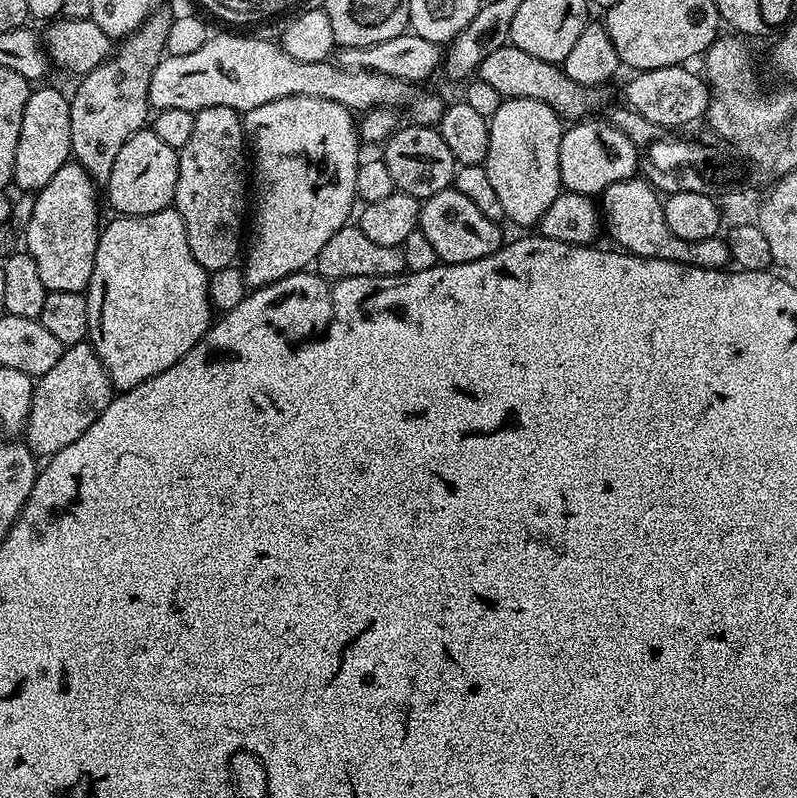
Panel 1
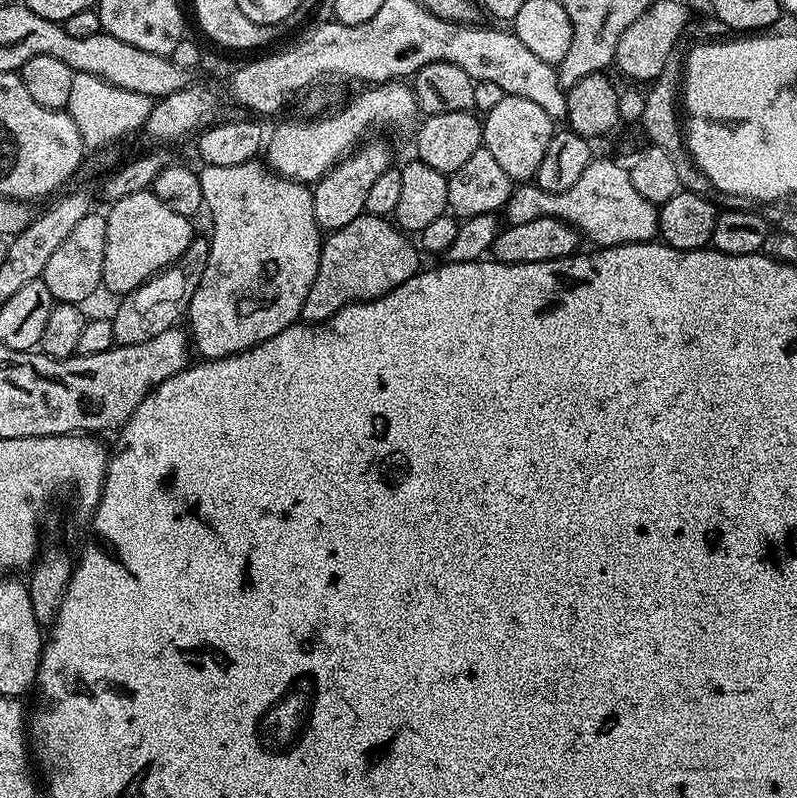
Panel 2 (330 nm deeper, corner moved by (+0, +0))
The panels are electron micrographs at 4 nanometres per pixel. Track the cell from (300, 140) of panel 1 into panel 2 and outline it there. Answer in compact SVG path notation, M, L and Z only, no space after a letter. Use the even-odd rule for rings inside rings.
M259 159L247 160L238 166L210 166L205 164L199 169L198 175L202 186L204 208L206 212L212 215L212 236L210 235L208 240L206 274L202 274L202 282L198 282L198 290L194 290L194 298L190 298L190 306L186 313L186 328L190 333L190 340L195 351L197 348L204 360L217 360L258 346L262 342L274 338L274 334L286 330L291 324L300 320L300 311L306 302L306 294L310 294L310 286L314 286L314 274L318 274L322 229L314 218L312 188L307 184L300 184L297 180L287 180L285 176L276 175L275 172L265 167Z

